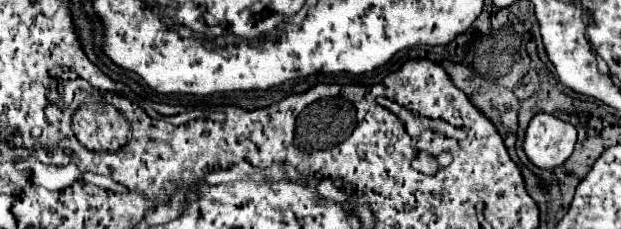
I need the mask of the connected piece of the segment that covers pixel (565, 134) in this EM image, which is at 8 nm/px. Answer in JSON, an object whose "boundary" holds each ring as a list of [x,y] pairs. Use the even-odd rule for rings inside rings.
{"boundary":[[[539,113],[531,119],[523,149],[529,161],[541,169],[563,165],[577,143],[577,129],[553,115]]]}

